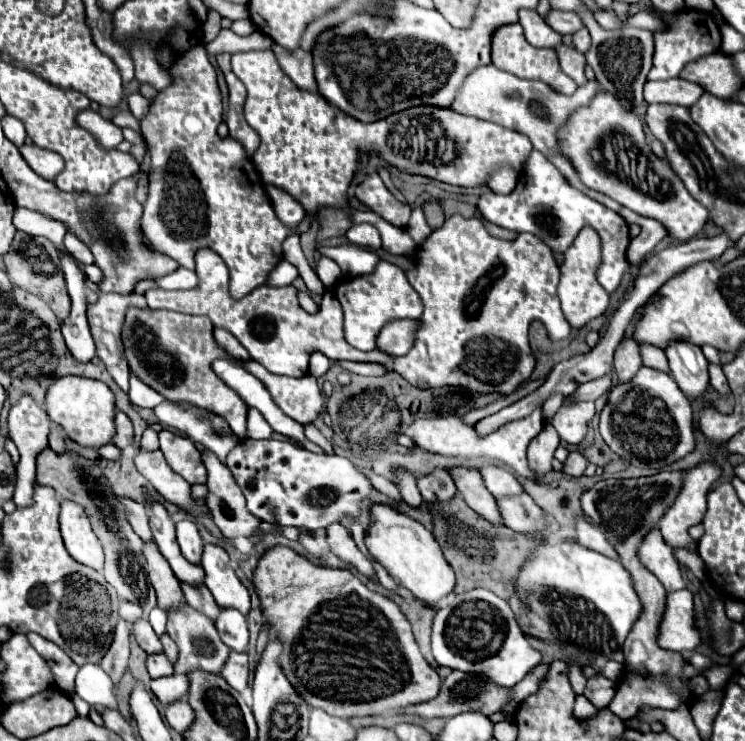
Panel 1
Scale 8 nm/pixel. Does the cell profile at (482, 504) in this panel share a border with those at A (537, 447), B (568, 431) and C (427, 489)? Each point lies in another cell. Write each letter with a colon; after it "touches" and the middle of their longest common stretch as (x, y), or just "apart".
A: apart
B: apart
C: touches (454, 482)

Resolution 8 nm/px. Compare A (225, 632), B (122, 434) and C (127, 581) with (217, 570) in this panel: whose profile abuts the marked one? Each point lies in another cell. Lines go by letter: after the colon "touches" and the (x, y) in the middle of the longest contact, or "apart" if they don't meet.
A: touches (235, 609)
B: apart
C: apart

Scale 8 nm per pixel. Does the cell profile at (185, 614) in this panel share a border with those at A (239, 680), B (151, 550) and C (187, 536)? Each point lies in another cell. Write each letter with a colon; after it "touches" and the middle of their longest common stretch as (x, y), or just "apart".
A: touches (224, 662)
B: touches (175, 609)
C: apart

